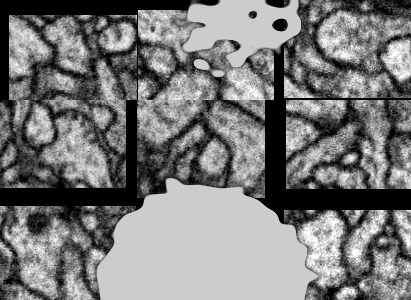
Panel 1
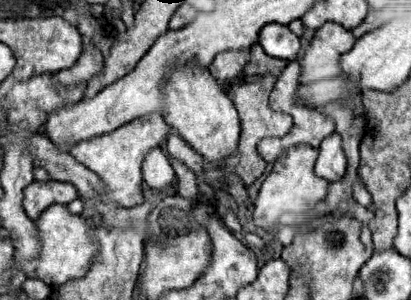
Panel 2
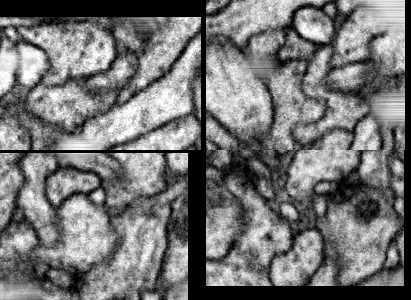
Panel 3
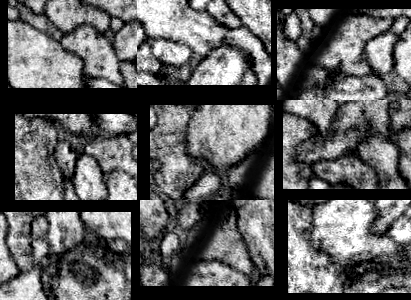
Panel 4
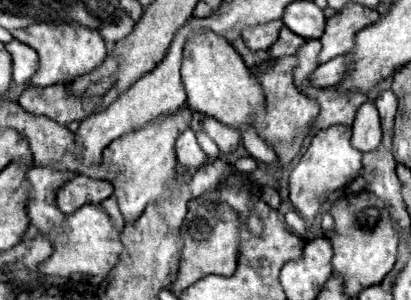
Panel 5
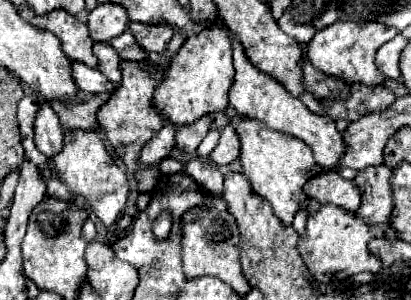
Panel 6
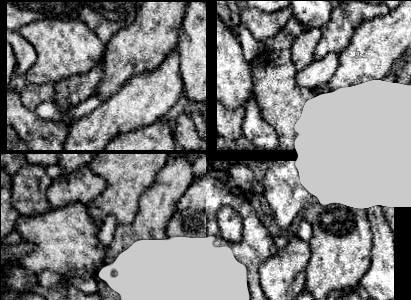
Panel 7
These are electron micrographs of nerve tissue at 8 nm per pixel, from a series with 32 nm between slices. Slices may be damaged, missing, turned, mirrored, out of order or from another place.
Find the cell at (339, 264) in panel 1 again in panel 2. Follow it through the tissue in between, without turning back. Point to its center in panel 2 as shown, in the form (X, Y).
(66, 251)

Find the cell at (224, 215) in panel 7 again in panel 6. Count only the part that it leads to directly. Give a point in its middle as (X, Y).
(162, 225)

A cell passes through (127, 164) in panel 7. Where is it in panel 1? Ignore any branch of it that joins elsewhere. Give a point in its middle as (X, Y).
(253, 147)

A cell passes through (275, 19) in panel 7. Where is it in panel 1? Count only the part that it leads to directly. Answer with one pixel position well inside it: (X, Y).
(159, 60)

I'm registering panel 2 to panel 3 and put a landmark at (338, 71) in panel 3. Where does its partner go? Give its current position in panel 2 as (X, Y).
(304, 88)

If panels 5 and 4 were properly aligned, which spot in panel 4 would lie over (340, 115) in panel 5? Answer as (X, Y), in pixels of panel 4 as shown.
(113, 163)

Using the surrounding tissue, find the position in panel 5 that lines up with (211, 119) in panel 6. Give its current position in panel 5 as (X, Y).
(203, 118)

